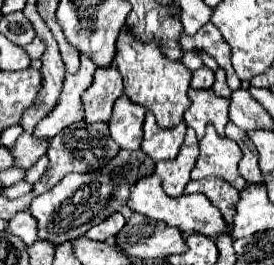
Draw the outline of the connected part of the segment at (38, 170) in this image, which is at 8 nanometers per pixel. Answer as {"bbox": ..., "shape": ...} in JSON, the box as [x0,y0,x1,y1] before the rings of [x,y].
{"bbox":[26,156,48,184],"shape":[[[42,156],[30,170],[26,170],[26,182],[30,182],[30,184],[36,184],[42,176],[44,176],[44,172],[46,172],[46,168],[48,168],[48,158],[46,156]]]}

